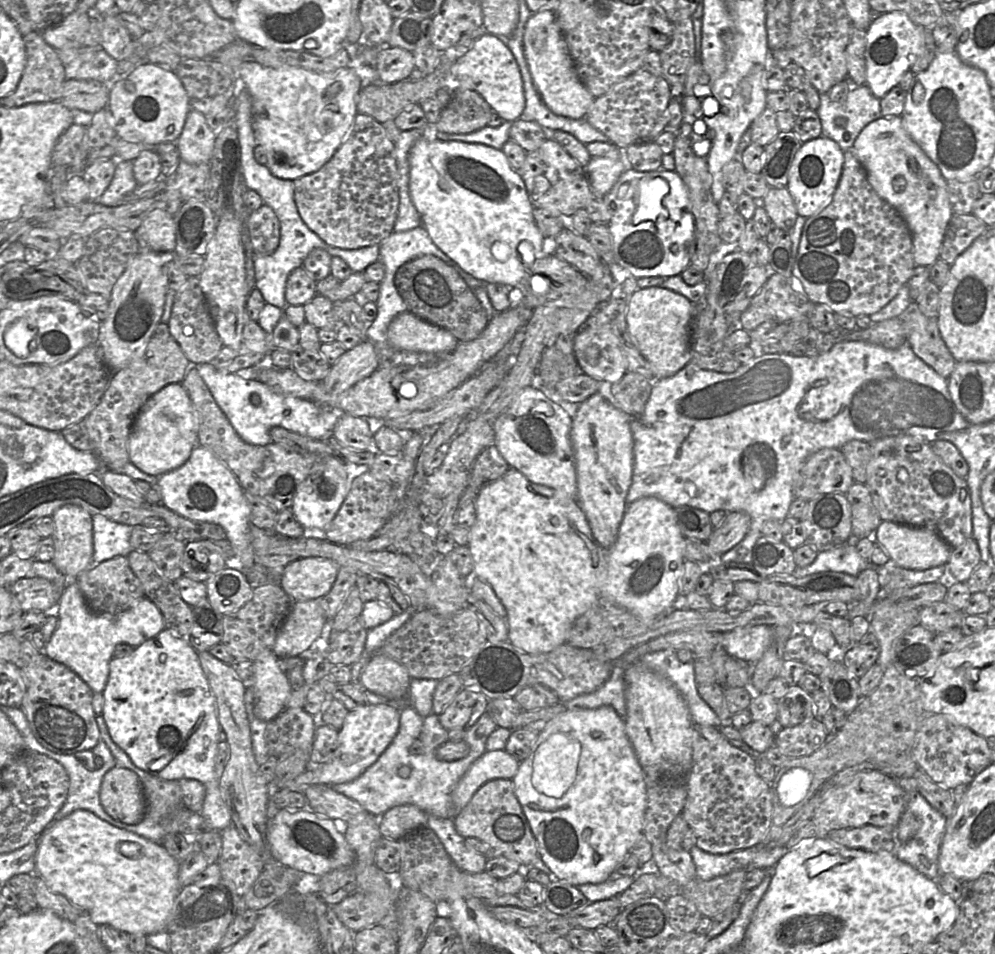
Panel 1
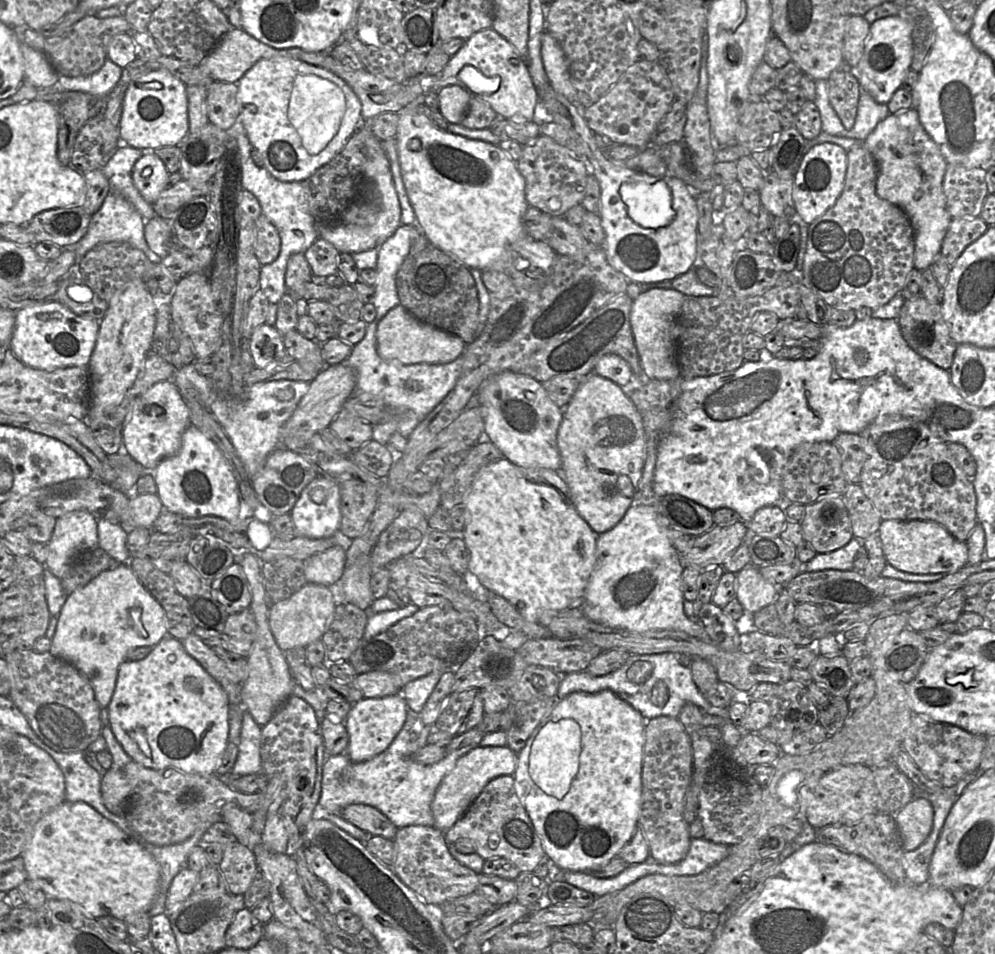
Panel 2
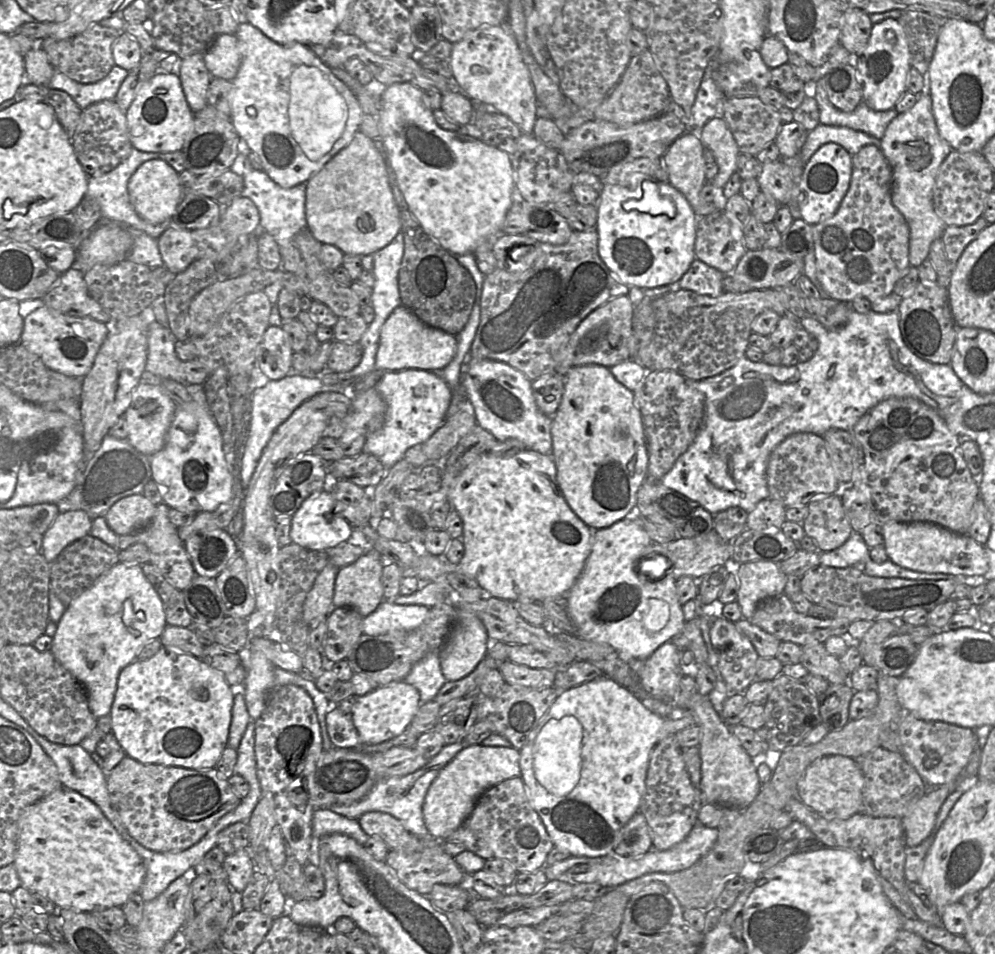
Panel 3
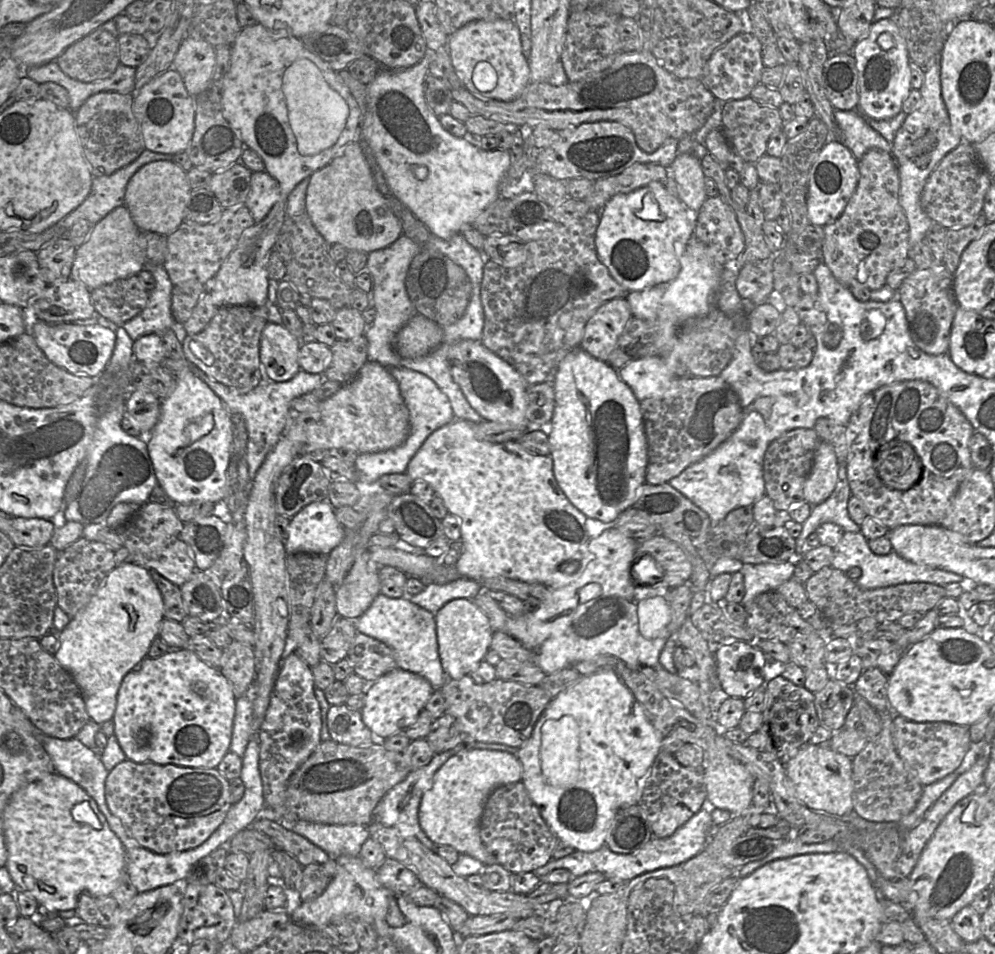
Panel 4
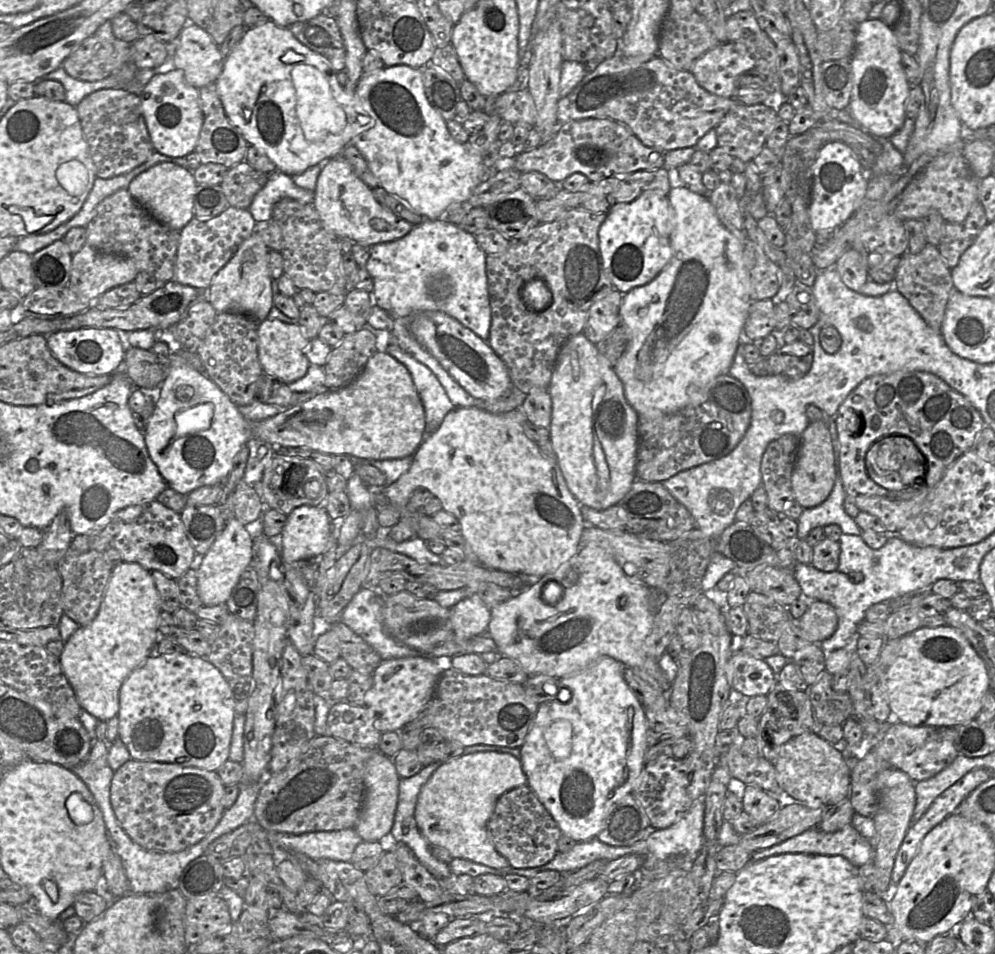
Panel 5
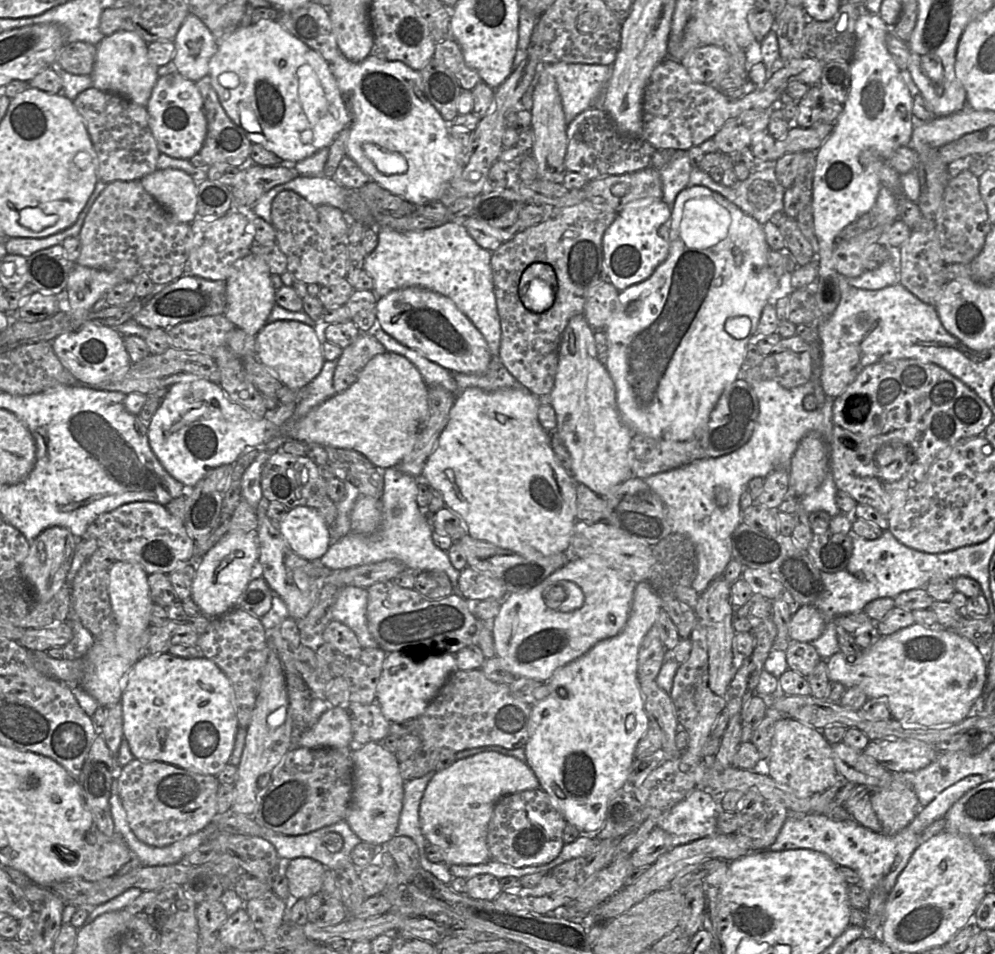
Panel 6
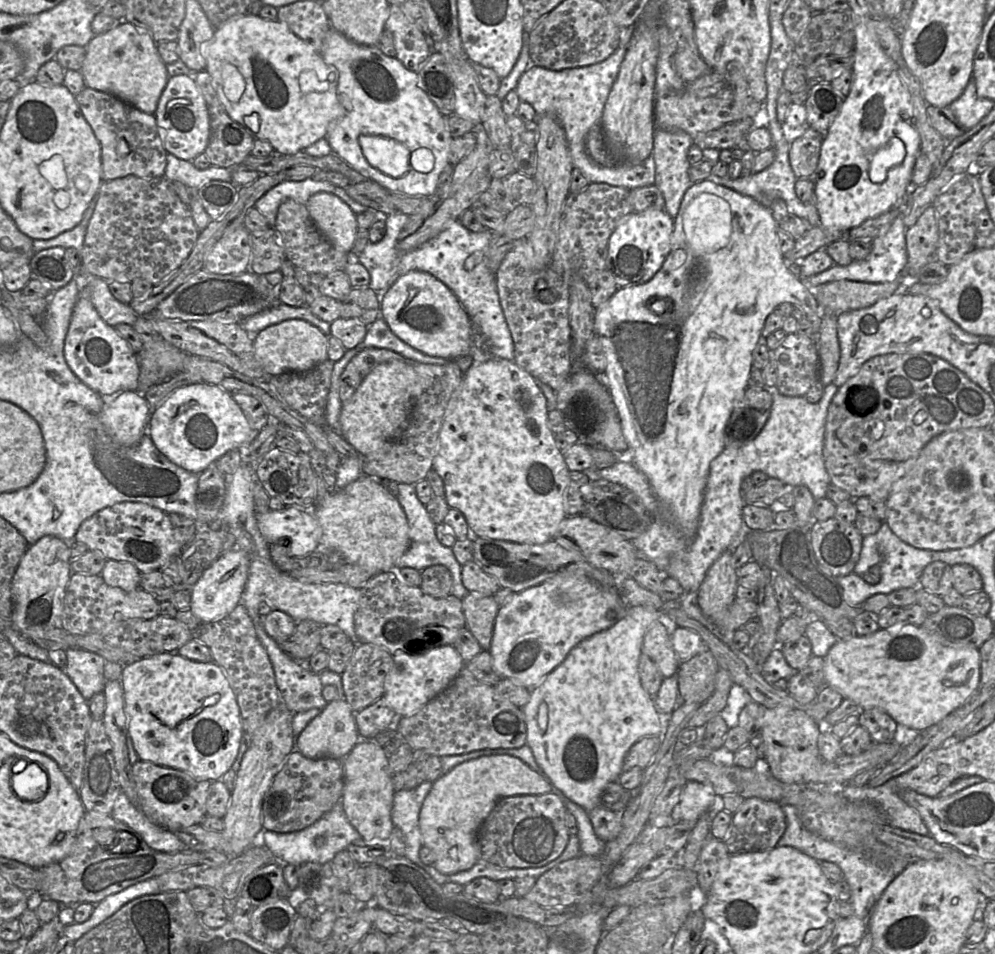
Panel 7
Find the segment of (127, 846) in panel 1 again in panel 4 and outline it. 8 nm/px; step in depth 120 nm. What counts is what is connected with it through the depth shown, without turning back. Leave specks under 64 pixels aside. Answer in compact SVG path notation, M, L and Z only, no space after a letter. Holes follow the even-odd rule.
M57 772L46 776L40 781L29 784L13 794L4 809L3 830L8 853L5 867L9 871L13 882L18 890L29 892L35 897L40 905L44 905L51 911L76 910L78 899L82 894L88 894L95 897L111 896L118 884L121 874L126 871L125 849L117 835L109 827L106 818L100 811L95 800L78 784L61 776Z

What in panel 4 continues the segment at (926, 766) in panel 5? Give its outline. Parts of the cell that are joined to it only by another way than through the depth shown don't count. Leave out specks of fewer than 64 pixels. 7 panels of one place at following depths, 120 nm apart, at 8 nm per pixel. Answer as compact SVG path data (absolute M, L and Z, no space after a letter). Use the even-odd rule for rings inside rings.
M898 715L893 720L892 734L900 758L923 786L954 772L971 746L969 727L948 722L914 722Z

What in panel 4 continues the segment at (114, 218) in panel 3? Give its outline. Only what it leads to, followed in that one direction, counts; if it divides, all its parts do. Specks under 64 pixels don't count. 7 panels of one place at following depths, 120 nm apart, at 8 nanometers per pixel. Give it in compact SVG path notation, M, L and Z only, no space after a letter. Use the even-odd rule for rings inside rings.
M145 150L135 161L104 177L93 177L88 197L76 209L67 214L58 223L70 229L80 219L93 225L104 219L114 209L125 205L127 185L134 174L153 161L169 161L167 154Z

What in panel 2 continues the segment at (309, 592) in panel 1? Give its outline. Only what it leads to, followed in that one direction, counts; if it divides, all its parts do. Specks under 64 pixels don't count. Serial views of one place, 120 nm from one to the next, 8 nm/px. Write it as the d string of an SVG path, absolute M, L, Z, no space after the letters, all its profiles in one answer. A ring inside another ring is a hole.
M344 540L340 544L306 559L304 562L304 574L307 583L335 587L344 572L346 551L350 547L351 541Z

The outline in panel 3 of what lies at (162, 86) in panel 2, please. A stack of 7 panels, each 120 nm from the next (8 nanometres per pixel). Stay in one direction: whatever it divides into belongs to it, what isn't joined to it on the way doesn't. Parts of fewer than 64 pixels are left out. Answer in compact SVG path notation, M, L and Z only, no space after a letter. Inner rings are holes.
M177 71L158 72L145 81L126 112L128 133L133 148L147 153L182 151L193 130L192 112Z

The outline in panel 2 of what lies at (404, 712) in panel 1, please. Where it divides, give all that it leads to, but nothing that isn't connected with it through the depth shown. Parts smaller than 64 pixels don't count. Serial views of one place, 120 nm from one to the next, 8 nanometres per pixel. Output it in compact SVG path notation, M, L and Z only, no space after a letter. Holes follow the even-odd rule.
M407 705L406 720L399 734L385 751L369 760L353 763L345 753L327 756L317 812L340 814L351 804L366 804L381 811L398 829L413 825L434 826L431 804L438 787L461 756L480 746L484 734L478 728L473 728L454 737L446 746L446 755L441 761L423 765L412 760L412 754L427 745L433 727L422 725L419 738L411 741L410 733L418 720L418 714Z

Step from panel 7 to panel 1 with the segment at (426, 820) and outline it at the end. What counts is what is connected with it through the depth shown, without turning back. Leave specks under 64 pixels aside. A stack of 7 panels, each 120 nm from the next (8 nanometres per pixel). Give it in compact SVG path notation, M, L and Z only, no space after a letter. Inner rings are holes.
M505 750L486 751L470 766L454 788L452 802L455 811L460 812L485 783L495 779L512 780L519 764Z

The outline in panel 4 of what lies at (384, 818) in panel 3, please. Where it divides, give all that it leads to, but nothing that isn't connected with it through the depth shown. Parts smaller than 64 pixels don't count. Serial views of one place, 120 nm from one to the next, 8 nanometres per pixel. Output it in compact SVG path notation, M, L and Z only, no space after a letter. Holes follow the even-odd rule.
M375 820L366 827L370 837L377 840L383 846L386 857L396 859L407 866L416 874L421 884L435 890L439 895L456 902L470 916L505 914L517 919L523 919L544 914L552 908L547 905L535 904L526 895L515 893L512 890L499 892L476 888L465 877L457 875L446 860L435 851L428 849L420 841L403 837L396 828L384 826Z

